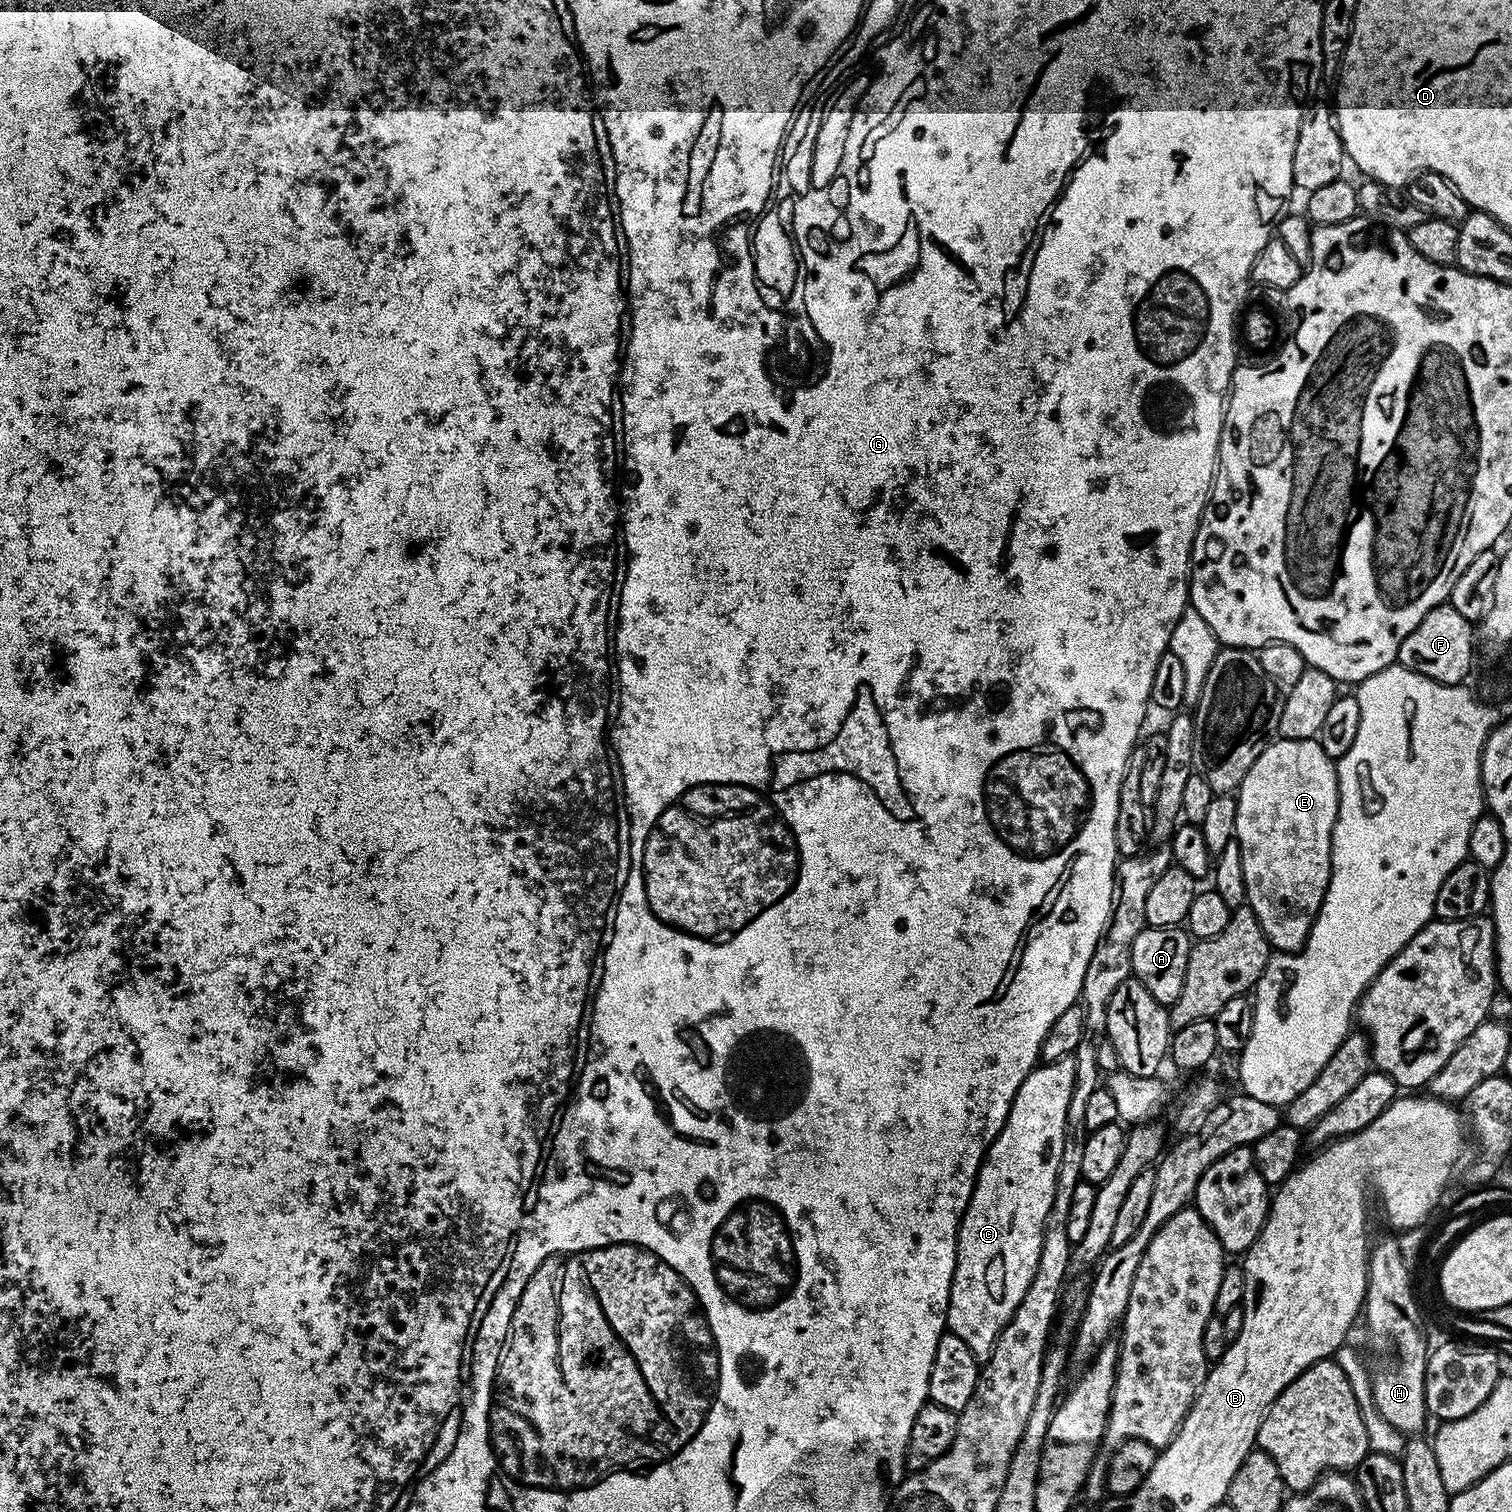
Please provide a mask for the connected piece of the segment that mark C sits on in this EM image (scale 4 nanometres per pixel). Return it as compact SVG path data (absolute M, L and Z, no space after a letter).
M1064 1056L1033 1068L1022 1082L1018 1094L1008 1111L1002 1130L996 1141L988 1147L988 1153L980 1164L972 1197L960 1220L956 1235L956 1265L948 1299L947 1331L958 1334L974 1354L978 1362L990 1358L996 1335L1010 1322L1018 1302L1034 1282L1034 1270L1038 1270L1038 1258L1042 1254L1044 1223L1054 1202L1054 1190L1058 1178L1058 1162L1062 1162L1062 1146L1066 1130L1066 1110L1074 1090L1074 1059Z

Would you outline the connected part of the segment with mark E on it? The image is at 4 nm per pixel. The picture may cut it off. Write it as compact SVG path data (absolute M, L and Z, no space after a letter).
M1319 739L1311 740L1273 740L1272 745L1262 754L1258 754L1258 762L1250 766L1246 778L1242 778L1240 787L1235 793L1236 797L1236 834L1235 839L1242 850L1242 878L1246 878L1247 907L1254 910L1262 930L1266 934L1269 945L1276 952L1298 952L1304 947L1306 938L1310 934L1316 915L1320 913L1320 907L1324 901L1324 895L1328 889L1328 883L1332 877L1332 831L1336 825L1336 815L1340 805L1340 787L1336 777L1336 764L1328 757L1326 750L1322 750Z

